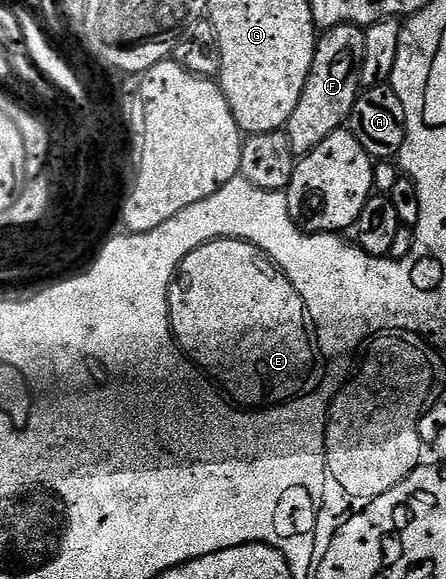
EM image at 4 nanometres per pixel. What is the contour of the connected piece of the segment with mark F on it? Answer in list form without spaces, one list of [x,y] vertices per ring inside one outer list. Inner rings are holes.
[[[351,23],[336,25],[317,36],[312,69],[308,73],[304,93],[300,93],[300,101],[296,101],[296,109],[292,109],[292,117],[288,117],[284,128],[295,156],[312,153],[312,149],[316,149],[324,137],[333,131],[343,130],[349,120],[352,105],[360,94],[365,36],[363,28]]]

